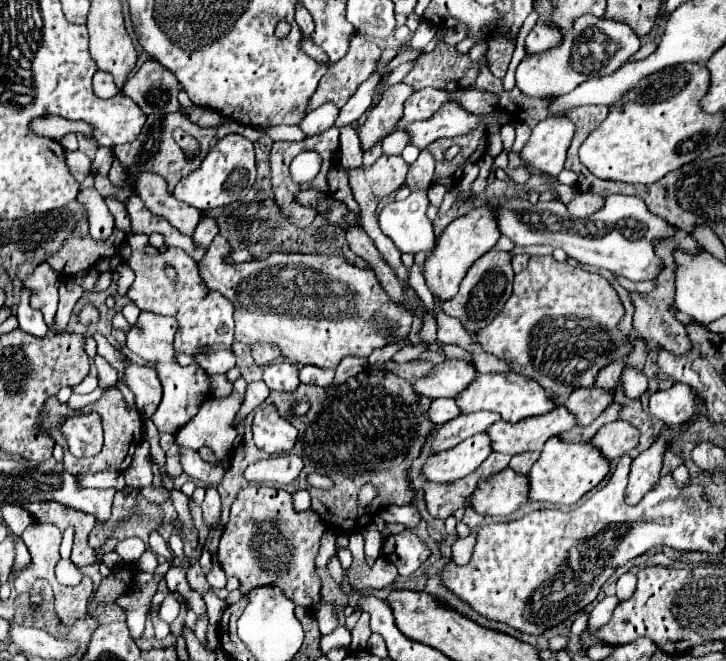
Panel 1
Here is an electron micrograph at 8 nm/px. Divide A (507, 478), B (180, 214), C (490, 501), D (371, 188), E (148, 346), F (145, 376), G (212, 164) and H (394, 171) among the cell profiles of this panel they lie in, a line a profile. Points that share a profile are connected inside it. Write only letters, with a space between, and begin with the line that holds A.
A C
B
D H
E
F
G

